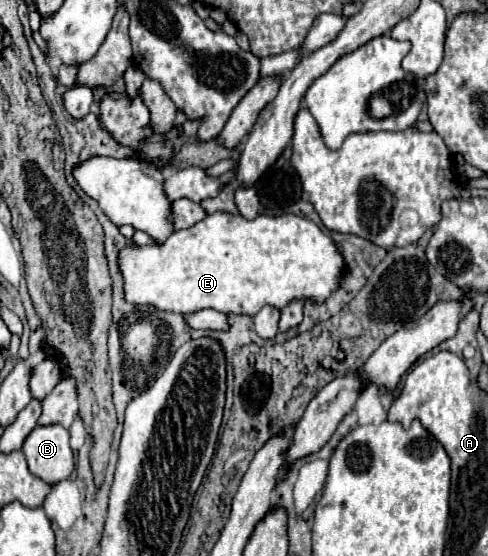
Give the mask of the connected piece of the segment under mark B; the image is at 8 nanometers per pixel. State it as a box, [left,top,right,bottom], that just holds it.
[22,424,74,484]

